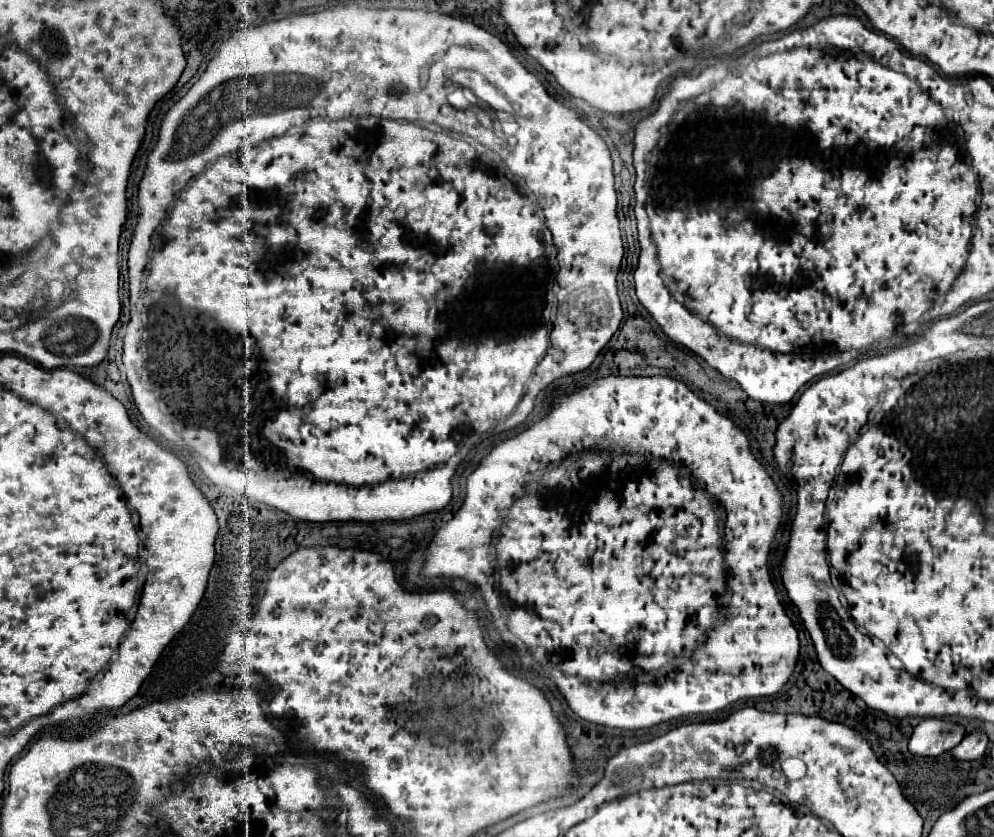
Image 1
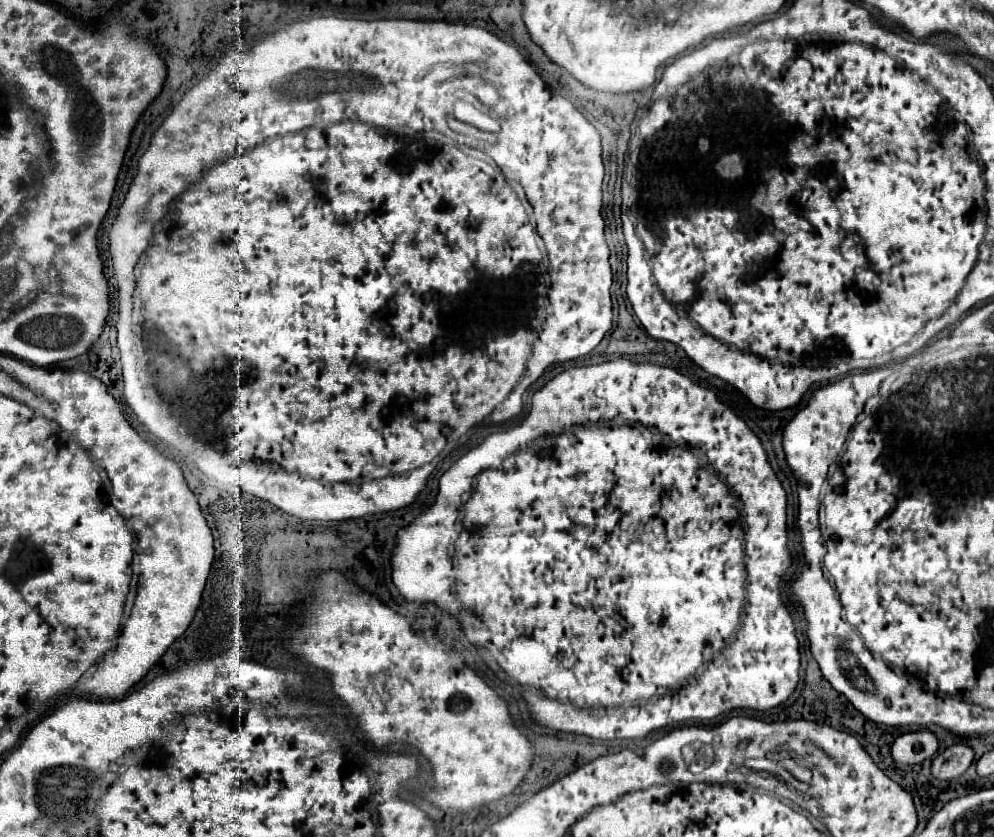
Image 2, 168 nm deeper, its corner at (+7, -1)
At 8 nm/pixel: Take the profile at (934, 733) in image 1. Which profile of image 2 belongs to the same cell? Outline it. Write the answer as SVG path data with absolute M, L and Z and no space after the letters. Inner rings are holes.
M931 730L901 734L891 746L893 760L899 764L919 764L935 756L937 750L939 750L939 740Z

